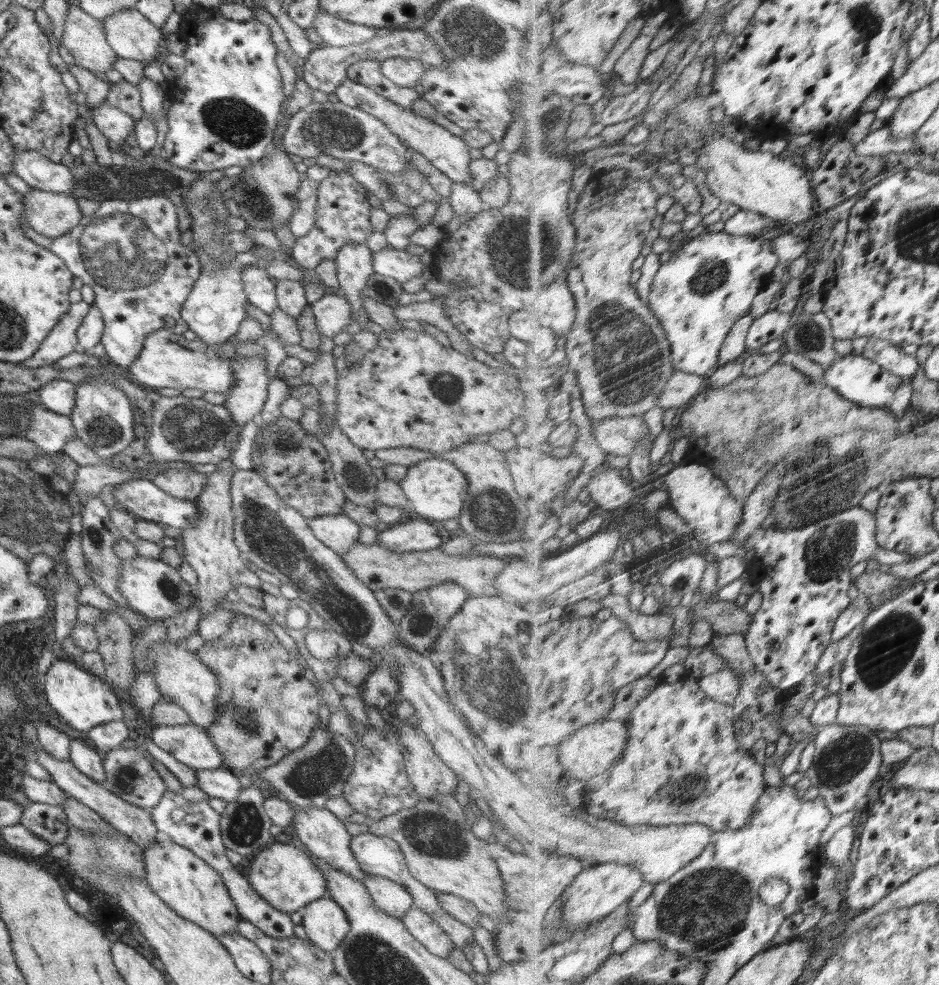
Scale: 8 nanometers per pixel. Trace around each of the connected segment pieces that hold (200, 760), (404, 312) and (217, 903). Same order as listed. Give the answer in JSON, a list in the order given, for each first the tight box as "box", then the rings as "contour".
[{"box":[149,723,225,770],"contour":[[[193,723],[176,727],[154,726],[149,739],[194,770],[225,766],[223,754],[216,748],[211,736]]]},{"box":[393,297,470,356],"contour":[[[434,297],[432,300],[424,302],[414,302],[408,305],[397,304],[393,307],[393,314],[399,320],[415,320],[418,322],[428,323],[444,332],[453,342],[450,346],[466,356],[470,354],[470,344],[466,336],[460,334],[458,330],[450,323],[443,308],[444,297]]]},{"box":[143,831,241,936],"contour":[[[157,831],[154,843],[150,843],[143,853],[148,886],[176,914],[197,924],[214,936],[227,936],[238,931],[236,925],[241,919],[240,914],[228,894],[228,888],[224,886],[224,880],[210,864],[190,849],[172,842],[160,831]]]}]

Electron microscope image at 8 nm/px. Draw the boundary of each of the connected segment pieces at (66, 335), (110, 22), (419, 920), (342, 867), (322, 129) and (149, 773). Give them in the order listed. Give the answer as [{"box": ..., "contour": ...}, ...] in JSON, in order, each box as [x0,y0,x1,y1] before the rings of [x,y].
[{"box":[20,300,90,368],"contour":[[[83,300],[70,303],[68,311],[62,314],[60,321],[40,343],[40,348],[20,364],[23,367],[40,368],[79,350],[76,332],[90,310],[90,305]]]},{"box":[104,9,163,65],"contour":[[[124,9],[104,19],[104,34],[110,48],[117,56],[132,60],[146,61],[149,65],[156,60],[158,46],[162,43],[163,34],[160,28],[155,27],[141,12],[134,9]]]},{"box":[402,906,455,958],"contour":[[[414,906],[402,915],[402,924],[414,939],[423,944],[428,952],[442,958],[448,958],[455,944],[443,932],[440,925],[427,912]]]},{"box":[291,806,364,882],"contour":[[[291,806],[294,810],[292,815],[292,826],[296,829],[298,840],[304,844],[304,848],[310,851],[316,857],[330,863],[332,867],[336,867],[338,871],[348,873],[348,875],[364,882],[364,873],[358,860],[356,860],[350,848],[350,833],[344,827],[344,822],[338,820],[336,815],[332,814],[326,808],[300,808]]]},{"box":[282,101,408,174],"contour":[[[342,101],[312,102],[288,120],[282,143],[286,152],[300,157],[316,157],[323,153],[346,162],[358,160],[368,166],[384,169],[391,174],[401,174],[408,165],[407,146],[376,116]]]},{"box":[103,744,167,810],"contour":[[[126,744],[106,753],[103,760],[104,782],[106,788],[114,797],[121,799],[124,803],[142,808],[144,810],[154,809],[167,791],[167,787],[156,768],[152,766],[148,753],[140,752],[137,745]]]}]

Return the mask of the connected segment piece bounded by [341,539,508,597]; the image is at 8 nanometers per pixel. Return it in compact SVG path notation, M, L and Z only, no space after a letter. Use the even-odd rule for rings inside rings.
M356 539L356 546L350 547L341 558L348 564L352 574L371 591L395 588L414 593L446 581L456 581L468 591L469 596L474 597L500 596L498 590L494 590L494 583L496 583L496 575L500 575L508 563L506 558L500 559L486 554L468 556L460 553L456 556L448 556L440 548L396 553L382 547L380 543L364 544L359 539Z

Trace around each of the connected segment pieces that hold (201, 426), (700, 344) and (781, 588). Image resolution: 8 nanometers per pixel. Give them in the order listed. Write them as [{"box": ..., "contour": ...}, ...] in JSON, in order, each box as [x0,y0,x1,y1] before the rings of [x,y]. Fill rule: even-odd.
[{"box":[146,395,242,464],"contour":[[[183,395],[161,396],[154,401],[152,409],[152,431],[146,439],[148,459],[166,464],[181,461],[184,463],[216,464],[230,457],[238,447],[242,428],[232,420],[222,405],[211,404],[201,398],[187,398]]]},{"box":[649,227,781,376],"contour":[[[723,227],[706,230],[690,241],[664,264],[654,279],[649,304],[654,318],[663,324],[673,346],[673,360],[678,371],[709,376],[720,364],[720,353],[732,330],[752,310],[756,296],[774,280],[781,261],[775,252],[772,235],[732,235]]]},{"box":[743,507,920,691],"contour":[[[854,507],[840,515],[824,518],[806,528],[779,528],[774,524],[769,528],[760,528],[752,534],[752,538],[743,544],[746,552],[755,549],[756,557],[762,562],[763,579],[760,592],[764,594],[764,602],[754,615],[754,623],[746,634],[751,658],[757,671],[765,675],[765,681],[770,682],[778,691],[787,691],[799,687],[817,668],[820,658],[826,648],[832,644],[833,632],[839,622],[840,615],[852,606],[852,598],[848,592],[852,590],[854,576],[852,572],[858,563],[871,558],[879,564],[904,564],[918,560],[920,555],[910,553],[890,553],[879,544],[878,512],[872,512],[863,507]]]}]

